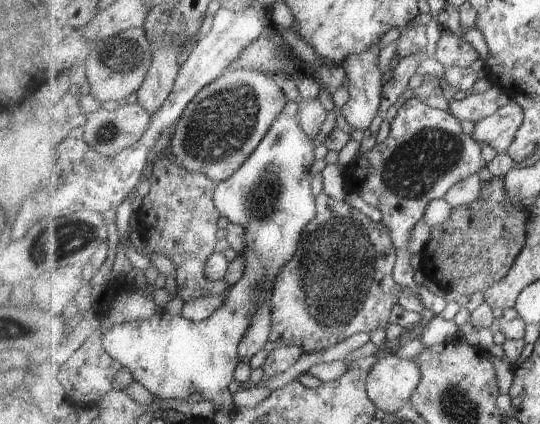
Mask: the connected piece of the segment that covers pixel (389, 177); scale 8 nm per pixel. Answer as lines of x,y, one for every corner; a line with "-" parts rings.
415,98
408,99
397,110
390,129
369,151
358,153
347,165
344,171
347,192
358,193
382,212
382,222
391,229
397,248
395,281
403,288
422,292
424,288
416,282
416,270
410,262
412,231
433,200
444,199
455,184
478,174
488,163
482,158
482,144
462,130
459,118

